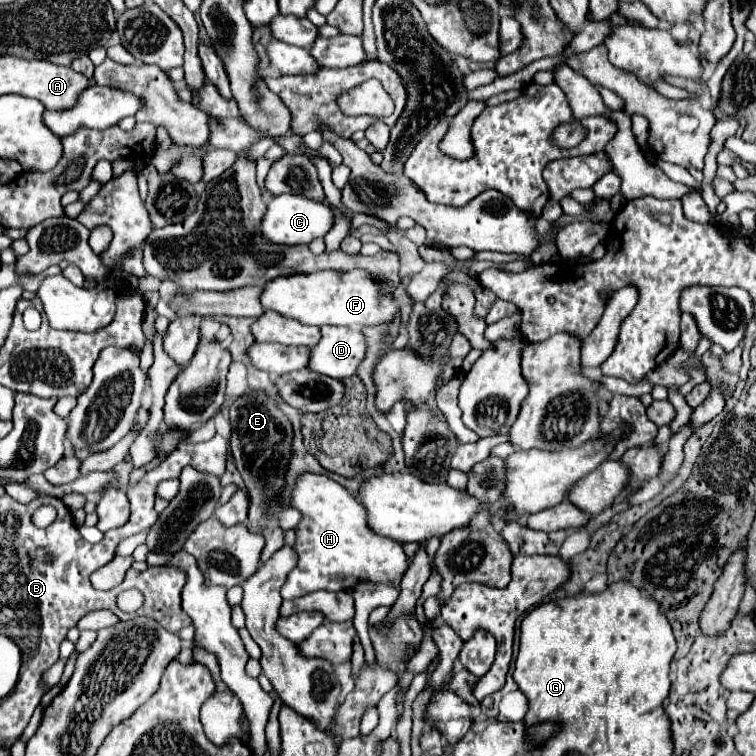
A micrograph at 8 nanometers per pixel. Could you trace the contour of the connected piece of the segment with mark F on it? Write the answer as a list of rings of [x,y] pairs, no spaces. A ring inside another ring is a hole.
[[[321,270],[315,274],[293,274],[279,276],[267,282],[261,304],[267,310],[277,310],[287,318],[295,318],[309,326],[349,326],[349,328],[365,328],[365,326],[381,326],[391,324],[399,314],[399,306],[393,294],[383,294],[379,284],[365,270],[351,272],[335,272]]]

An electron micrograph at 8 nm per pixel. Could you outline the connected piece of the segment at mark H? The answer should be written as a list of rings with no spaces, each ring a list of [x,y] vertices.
[[[303,474],[297,480],[291,506],[301,510],[303,520],[297,526],[295,542],[299,562],[281,588],[281,596],[285,600],[293,600],[317,590],[351,590],[361,582],[389,584],[395,588],[401,584],[401,578],[409,566],[403,546],[395,540],[375,534],[367,526],[365,506],[341,484],[321,474]]]

